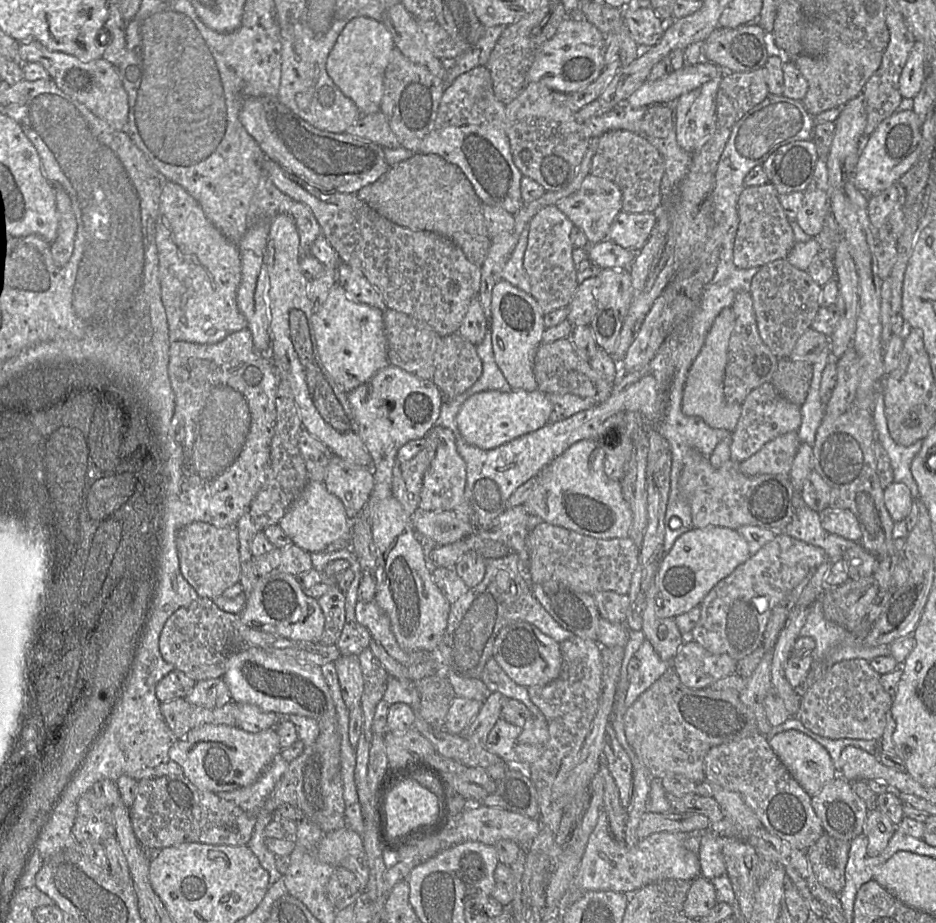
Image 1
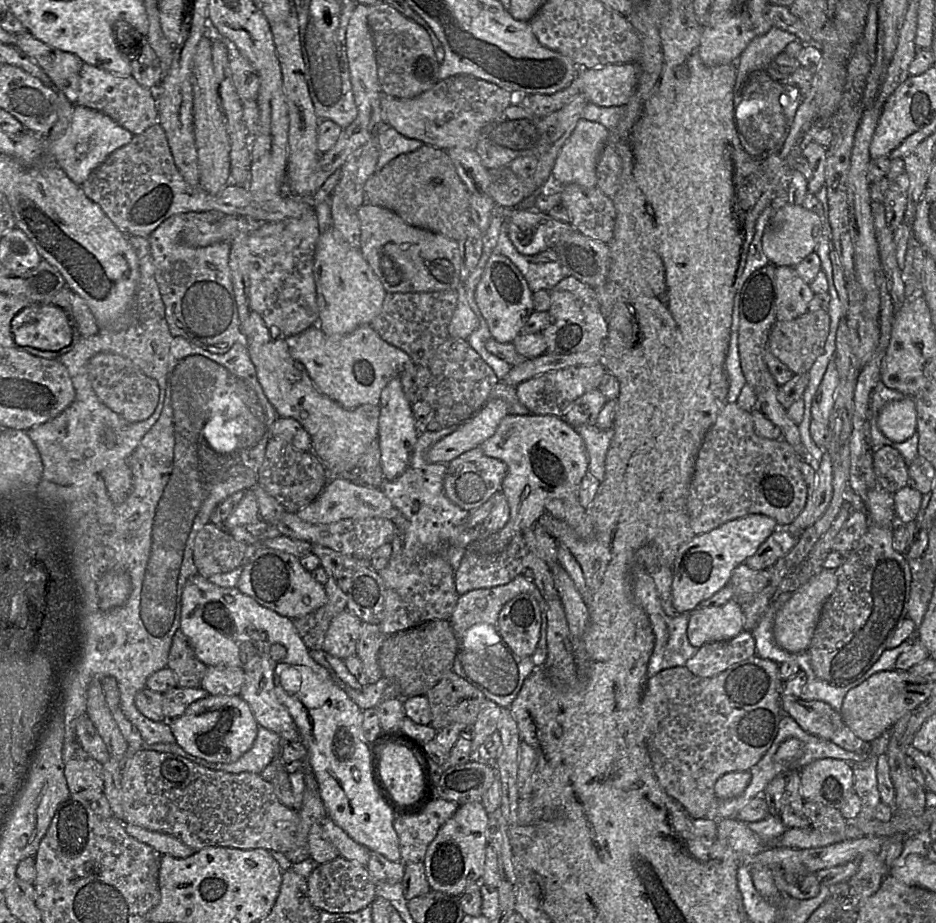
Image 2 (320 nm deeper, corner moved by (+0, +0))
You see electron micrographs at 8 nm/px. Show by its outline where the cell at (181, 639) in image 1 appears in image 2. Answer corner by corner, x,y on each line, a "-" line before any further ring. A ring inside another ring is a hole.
180,629
172,638
167,667
175,674
178,687
197,688
201,686
207,666
196,657
188,639

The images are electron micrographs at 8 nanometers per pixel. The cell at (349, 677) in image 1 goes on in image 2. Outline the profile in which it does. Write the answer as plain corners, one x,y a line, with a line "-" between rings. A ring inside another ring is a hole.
345,609
332,619
322,649
343,660
356,655
361,624
358,617

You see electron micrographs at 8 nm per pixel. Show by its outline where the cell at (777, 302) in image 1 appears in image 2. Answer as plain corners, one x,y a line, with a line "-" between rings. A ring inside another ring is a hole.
776,267
775,279
776,321
790,321
806,313
814,292
801,279
795,268

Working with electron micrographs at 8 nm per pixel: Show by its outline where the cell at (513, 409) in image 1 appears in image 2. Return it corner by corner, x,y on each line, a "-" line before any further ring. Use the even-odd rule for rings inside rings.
489,399
471,418
451,434
436,442
425,454
429,463
448,464
465,452
479,447
496,431
500,421
510,414
508,404

